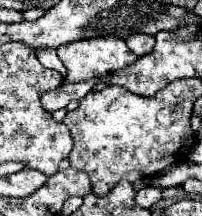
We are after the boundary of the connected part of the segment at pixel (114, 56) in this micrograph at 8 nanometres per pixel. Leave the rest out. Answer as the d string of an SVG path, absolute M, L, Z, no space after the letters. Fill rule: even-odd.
M117 37L75 41L59 47L57 55L69 71L69 81L89 81L93 77L103 77L137 61L135 53L129 51L125 41Z

